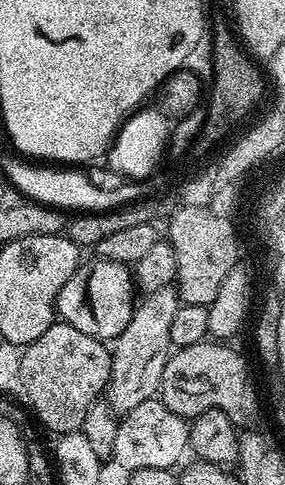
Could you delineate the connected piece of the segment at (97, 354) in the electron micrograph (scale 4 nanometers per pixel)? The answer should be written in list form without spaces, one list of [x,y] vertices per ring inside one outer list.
[[[53,322],[46,330],[46,334],[42,334],[42,338],[38,338],[34,343],[27,345],[26,355],[23,363],[23,385],[27,389],[27,397],[32,397],[31,411],[36,411],[36,416],[49,428],[54,434],[61,434],[67,432],[78,432],[83,429],[84,419],[90,410],[90,406],[105,395],[108,387],[108,379],[110,378],[110,362],[112,361],[112,354],[109,345],[98,338],[90,338],[90,334],[82,334],[82,330],[74,330],[74,326],[63,322]]]

